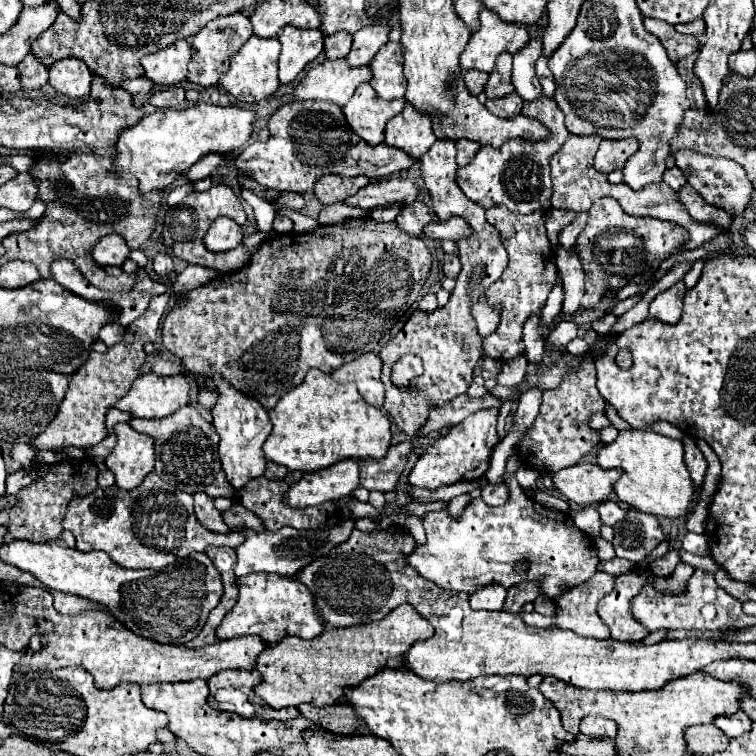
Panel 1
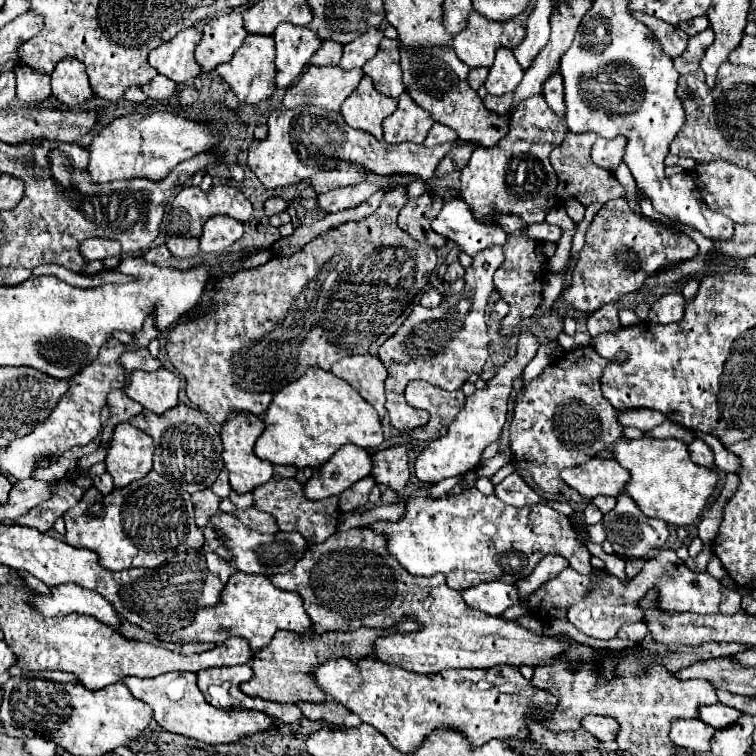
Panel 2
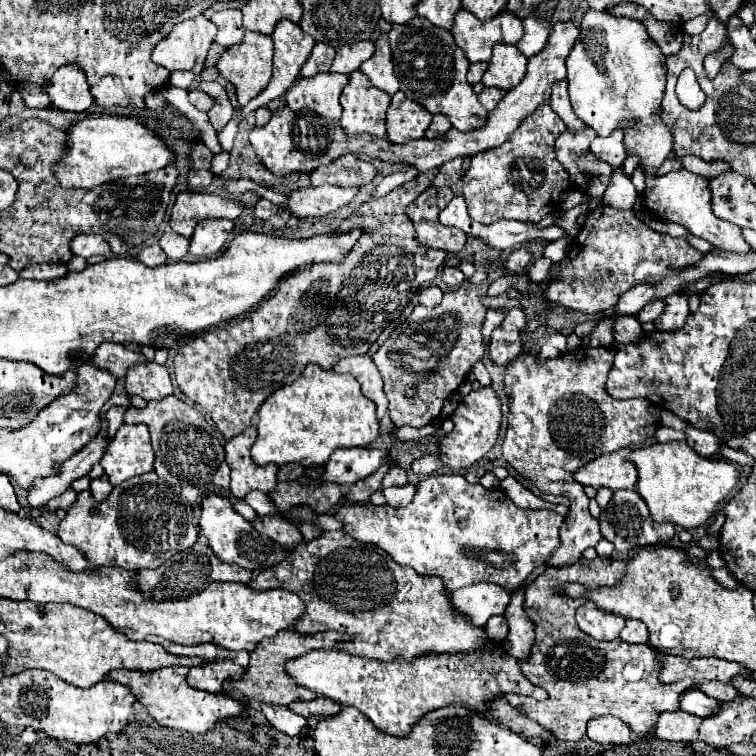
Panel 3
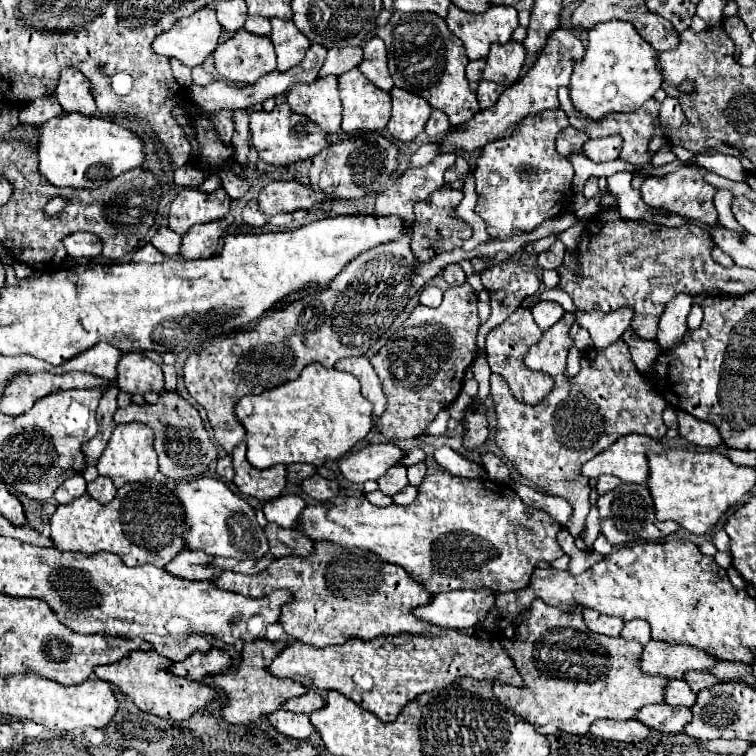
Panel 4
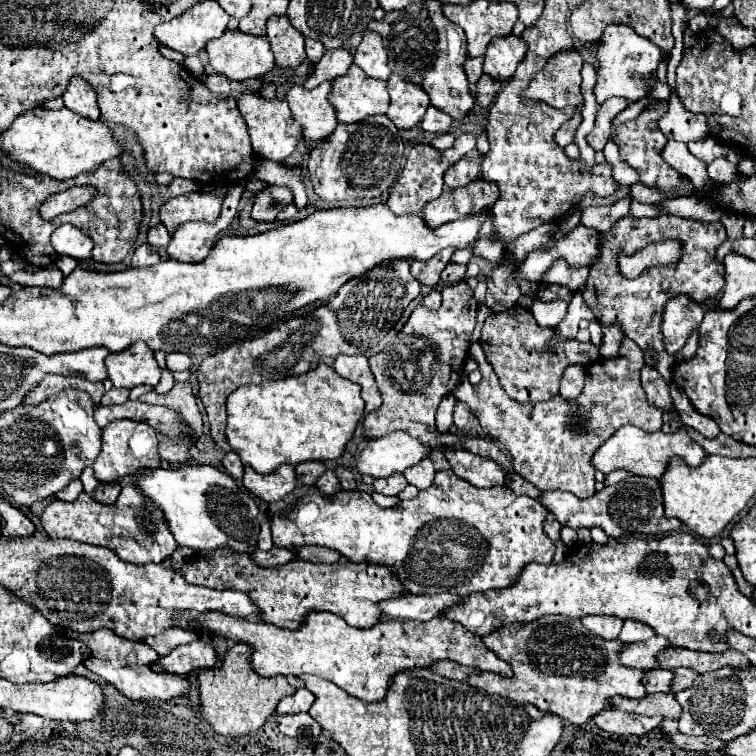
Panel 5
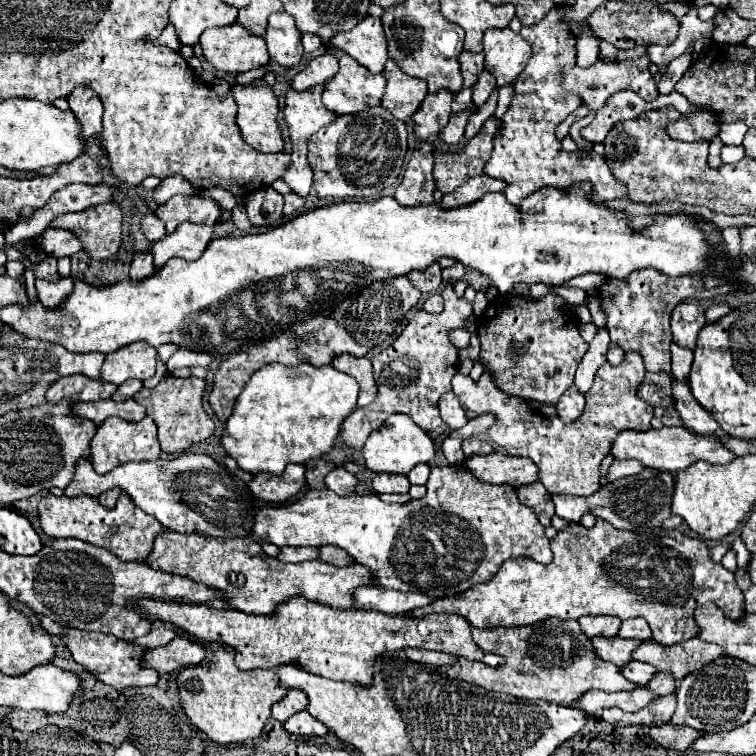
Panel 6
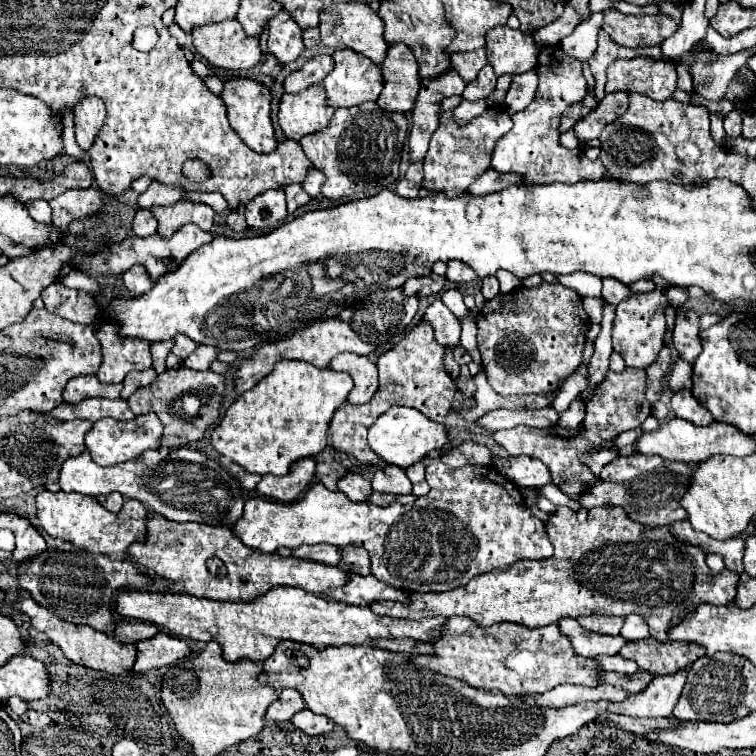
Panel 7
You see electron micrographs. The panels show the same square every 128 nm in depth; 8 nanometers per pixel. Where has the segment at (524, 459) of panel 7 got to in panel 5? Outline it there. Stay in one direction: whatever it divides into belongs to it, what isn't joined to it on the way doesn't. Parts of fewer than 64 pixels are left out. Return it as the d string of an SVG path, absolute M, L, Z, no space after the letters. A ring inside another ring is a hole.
M448 448L446 458L456 472L456 476L468 480L470 484L478 488L490 488L490 486L502 486L508 484L508 472L502 470L502 466L490 458L482 458L478 454L472 454L462 448Z

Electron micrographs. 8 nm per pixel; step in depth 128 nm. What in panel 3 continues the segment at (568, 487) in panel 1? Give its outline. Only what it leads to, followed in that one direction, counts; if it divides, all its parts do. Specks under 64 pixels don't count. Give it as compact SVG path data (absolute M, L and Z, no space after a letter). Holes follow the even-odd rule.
M616 450L612 454L604 454L584 464L574 478L580 484L592 486L596 490L602 486L620 490L620 488L634 488L638 474L636 466L628 460L628 450Z

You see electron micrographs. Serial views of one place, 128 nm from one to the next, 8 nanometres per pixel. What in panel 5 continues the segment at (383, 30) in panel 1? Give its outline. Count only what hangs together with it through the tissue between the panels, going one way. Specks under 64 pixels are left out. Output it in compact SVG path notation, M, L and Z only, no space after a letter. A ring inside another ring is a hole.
M342 48L328 50L320 58L320 62L316 64L314 72L306 78L304 88L312 90L312 88L316 88L318 84L322 84L326 80L334 80L336 76L342 76L348 70L350 64L352 64L352 54L348 50L342 50Z

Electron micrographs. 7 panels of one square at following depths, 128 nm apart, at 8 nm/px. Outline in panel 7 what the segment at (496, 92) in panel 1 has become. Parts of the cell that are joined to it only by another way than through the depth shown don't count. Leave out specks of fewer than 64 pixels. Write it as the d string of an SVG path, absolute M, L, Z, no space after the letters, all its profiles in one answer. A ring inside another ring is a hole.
M496 26L486 34L485 40L488 62L496 76L522 74L538 64L538 46L532 34L524 34L508 26Z

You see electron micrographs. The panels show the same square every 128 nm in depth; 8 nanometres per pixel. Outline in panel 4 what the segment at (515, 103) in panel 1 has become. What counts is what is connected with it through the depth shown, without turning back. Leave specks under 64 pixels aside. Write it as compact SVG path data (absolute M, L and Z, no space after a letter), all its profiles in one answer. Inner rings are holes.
M480 80L478 84L478 90L476 90L476 96L478 96L478 104L480 108L490 108L496 104L496 100L500 98L500 94L504 92L506 86L500 86L496 82L488 82L488 80Z

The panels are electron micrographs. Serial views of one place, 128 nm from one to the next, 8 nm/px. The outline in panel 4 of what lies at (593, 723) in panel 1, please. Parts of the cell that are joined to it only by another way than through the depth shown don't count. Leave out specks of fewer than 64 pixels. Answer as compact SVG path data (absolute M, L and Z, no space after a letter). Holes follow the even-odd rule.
M596 720L590 728L592 736L620 742L640 742L650 734L650 728L640 720Z

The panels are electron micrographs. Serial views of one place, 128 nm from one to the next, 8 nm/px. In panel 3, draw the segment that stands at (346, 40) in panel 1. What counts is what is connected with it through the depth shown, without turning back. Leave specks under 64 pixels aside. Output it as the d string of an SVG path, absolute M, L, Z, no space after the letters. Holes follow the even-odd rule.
M318 42L312 50L312 54L308 56L308 60L304 62L304 66L300 68L300 76L316 76L320 72L328 72L330 64L332 64L332 56L334 56L334 48L328 44Z

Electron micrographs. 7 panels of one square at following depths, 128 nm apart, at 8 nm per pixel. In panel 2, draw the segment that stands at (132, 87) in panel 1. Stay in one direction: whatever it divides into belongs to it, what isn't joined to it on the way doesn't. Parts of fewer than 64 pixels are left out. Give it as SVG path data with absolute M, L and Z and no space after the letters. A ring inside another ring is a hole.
M158 74L150 84L142 86L142 92L144 92L148 98L152 98L152 100L170 100L170 98L174 100L176 90L178 90L178 84L172 82L172 80L168 80L168 78L162 76L162 74Z

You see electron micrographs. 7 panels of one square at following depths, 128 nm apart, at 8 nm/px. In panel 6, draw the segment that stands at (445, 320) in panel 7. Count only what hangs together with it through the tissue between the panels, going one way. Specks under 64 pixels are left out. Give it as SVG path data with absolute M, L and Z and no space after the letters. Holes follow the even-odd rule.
M432 294L424 300L424 306L422 306L428 314L440 314L442 312L442 296L440 294ZM462 328L450 330L448 336L450 336L450 342L452 342L456 348L466 348L468 342L470 342L470 334L468 334L466 330L462 330Z

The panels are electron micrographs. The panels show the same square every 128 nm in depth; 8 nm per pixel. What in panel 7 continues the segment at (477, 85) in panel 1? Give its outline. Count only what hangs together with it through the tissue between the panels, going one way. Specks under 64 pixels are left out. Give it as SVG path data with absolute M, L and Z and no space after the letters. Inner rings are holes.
M478 48L472 52L456 52L450 56L452 66L456 68L456 72L462 76L462 80L468 84L476 78L476 74L488 64L486 60L486 50Z

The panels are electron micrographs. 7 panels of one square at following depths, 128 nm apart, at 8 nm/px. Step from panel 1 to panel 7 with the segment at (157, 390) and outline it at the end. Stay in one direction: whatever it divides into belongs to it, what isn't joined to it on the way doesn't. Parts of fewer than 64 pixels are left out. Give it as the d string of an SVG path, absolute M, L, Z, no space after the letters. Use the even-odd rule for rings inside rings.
M100 324L96 328L96 338L102 344L102 364L96 374L100 382L122 382L130 370L152 366L148 340L120 336L120 328L116 324Z

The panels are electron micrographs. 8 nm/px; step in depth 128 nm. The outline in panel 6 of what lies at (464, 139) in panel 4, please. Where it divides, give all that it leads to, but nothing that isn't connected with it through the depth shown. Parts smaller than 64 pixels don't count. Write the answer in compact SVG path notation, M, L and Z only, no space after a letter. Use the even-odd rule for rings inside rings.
M642 56L636 60L624 60L624 62L596 62L590 68L576 66L576 68L564 70L562 74L564 74L564 84L568 84L568 88L578 92L590 110L600 110L600 106L606 102L606 98L610 98L618 90L634 90L646 102L652 102L660 96L654 76L650 72L648 56Z

